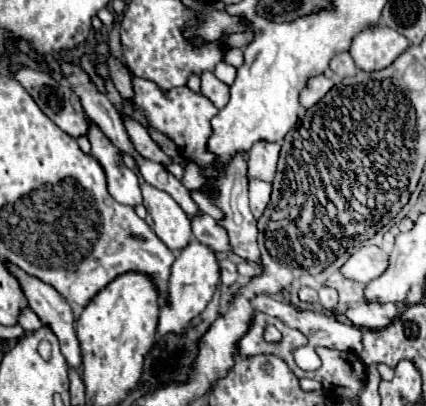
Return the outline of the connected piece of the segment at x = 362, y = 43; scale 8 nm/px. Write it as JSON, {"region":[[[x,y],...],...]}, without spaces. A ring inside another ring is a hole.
{"region":[[[376,26],[364,28],[354,36],[350,54],[358,68],[374,72],[390,66],[408,46],[410,42],[396,30],[388,26]]]}

